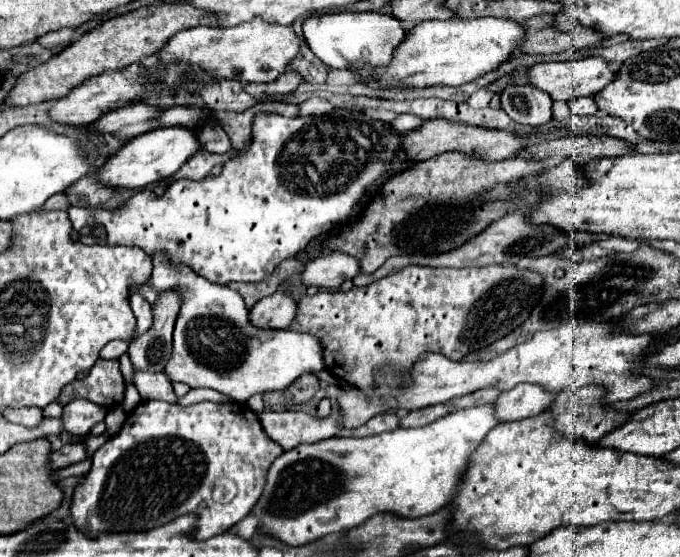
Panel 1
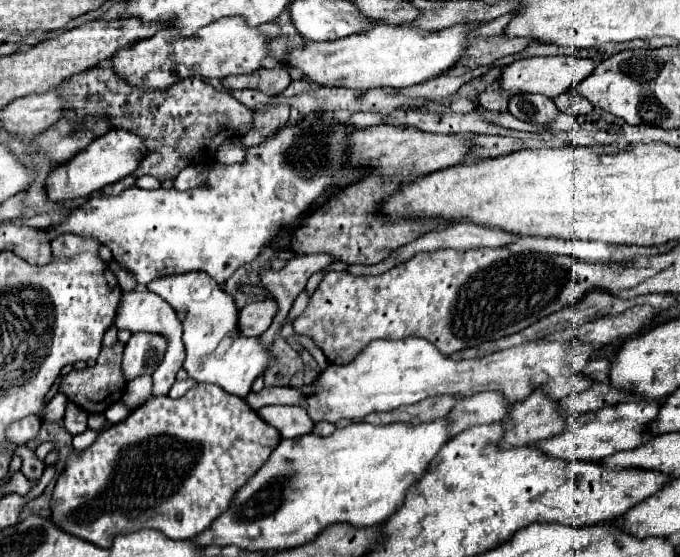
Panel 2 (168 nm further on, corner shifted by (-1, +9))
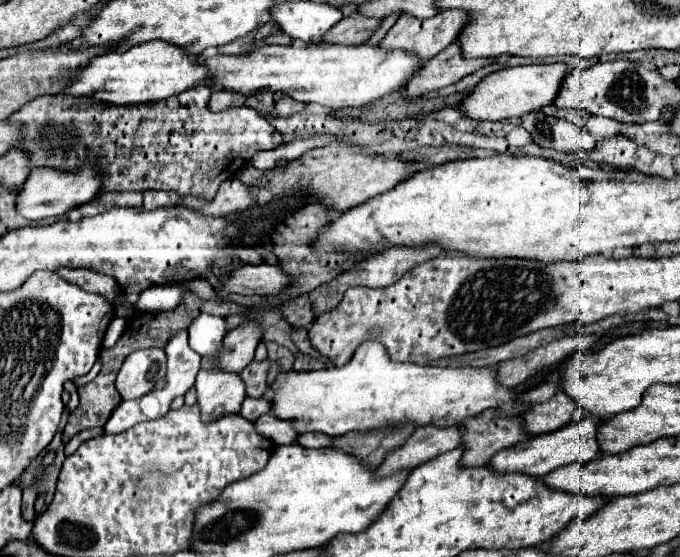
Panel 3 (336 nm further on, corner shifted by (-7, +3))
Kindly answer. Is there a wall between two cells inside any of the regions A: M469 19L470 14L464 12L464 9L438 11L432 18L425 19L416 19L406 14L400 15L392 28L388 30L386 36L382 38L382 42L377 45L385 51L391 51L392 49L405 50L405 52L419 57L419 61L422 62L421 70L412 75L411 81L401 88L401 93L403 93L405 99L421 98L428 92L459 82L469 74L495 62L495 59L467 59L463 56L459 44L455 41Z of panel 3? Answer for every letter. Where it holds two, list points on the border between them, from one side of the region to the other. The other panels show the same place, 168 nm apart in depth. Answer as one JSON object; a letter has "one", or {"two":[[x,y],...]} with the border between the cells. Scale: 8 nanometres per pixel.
{"A":{"two":[[454,42],[452,41],[430,59],[422,63]]}}

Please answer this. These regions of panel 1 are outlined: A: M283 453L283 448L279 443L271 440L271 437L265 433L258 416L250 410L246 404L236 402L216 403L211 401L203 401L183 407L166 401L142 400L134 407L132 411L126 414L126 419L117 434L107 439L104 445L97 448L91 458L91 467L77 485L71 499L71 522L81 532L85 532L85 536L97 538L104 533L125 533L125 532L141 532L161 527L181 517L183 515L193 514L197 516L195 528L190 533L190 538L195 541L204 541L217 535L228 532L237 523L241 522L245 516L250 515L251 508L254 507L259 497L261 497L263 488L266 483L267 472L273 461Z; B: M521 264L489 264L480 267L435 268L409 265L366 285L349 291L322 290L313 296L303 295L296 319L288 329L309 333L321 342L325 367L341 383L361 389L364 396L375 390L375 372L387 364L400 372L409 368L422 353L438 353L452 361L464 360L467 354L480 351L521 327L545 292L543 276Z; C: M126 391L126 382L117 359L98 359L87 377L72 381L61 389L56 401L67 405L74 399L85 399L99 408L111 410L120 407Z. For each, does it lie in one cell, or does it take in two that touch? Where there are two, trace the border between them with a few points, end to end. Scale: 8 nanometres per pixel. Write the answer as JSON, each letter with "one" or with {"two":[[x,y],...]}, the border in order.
{"A":"one","B":"one","C":"one"}

